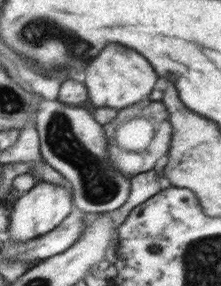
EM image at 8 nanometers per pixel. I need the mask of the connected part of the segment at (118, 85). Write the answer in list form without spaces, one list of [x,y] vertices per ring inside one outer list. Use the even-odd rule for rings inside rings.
[[[116,44],[106,46],[86,68],[86,82],[90,102],[96,108],[115,108],[122,110],[148,98],[150,92],[156,88],[156,72],[154,68],[142,58],[138,52],[130,48],[122,48]]]

